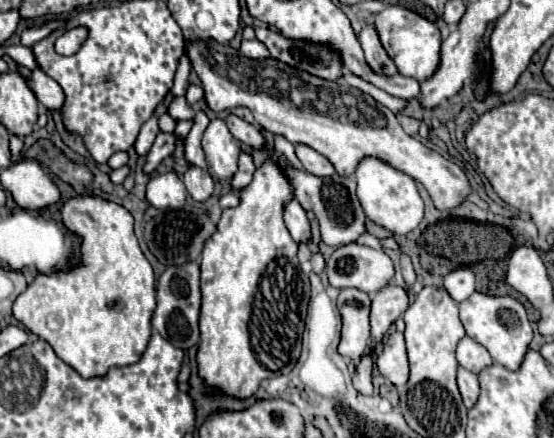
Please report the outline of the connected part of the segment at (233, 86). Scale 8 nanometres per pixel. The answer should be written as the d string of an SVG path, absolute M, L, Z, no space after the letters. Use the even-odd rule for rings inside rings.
M215 39L189 41L185 55L201 79L203 101L211 111L247 107L265 131L285 137L291 145L309 145L327 157L341 177L353 175L363 157L375 157L421 183L441 211L459 207L473 193L465 171L457 163L447 161L437 151L407 135L393 111L347 83L325 81L295 71L273 57L263 61L247 59L231 45L217 43Z

